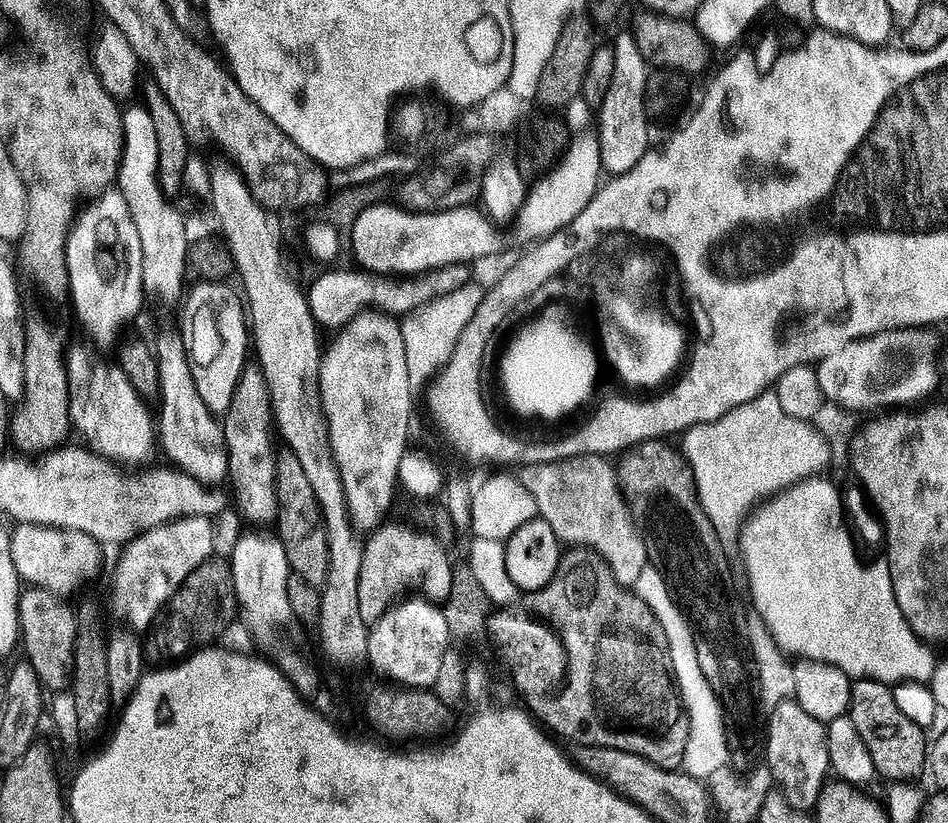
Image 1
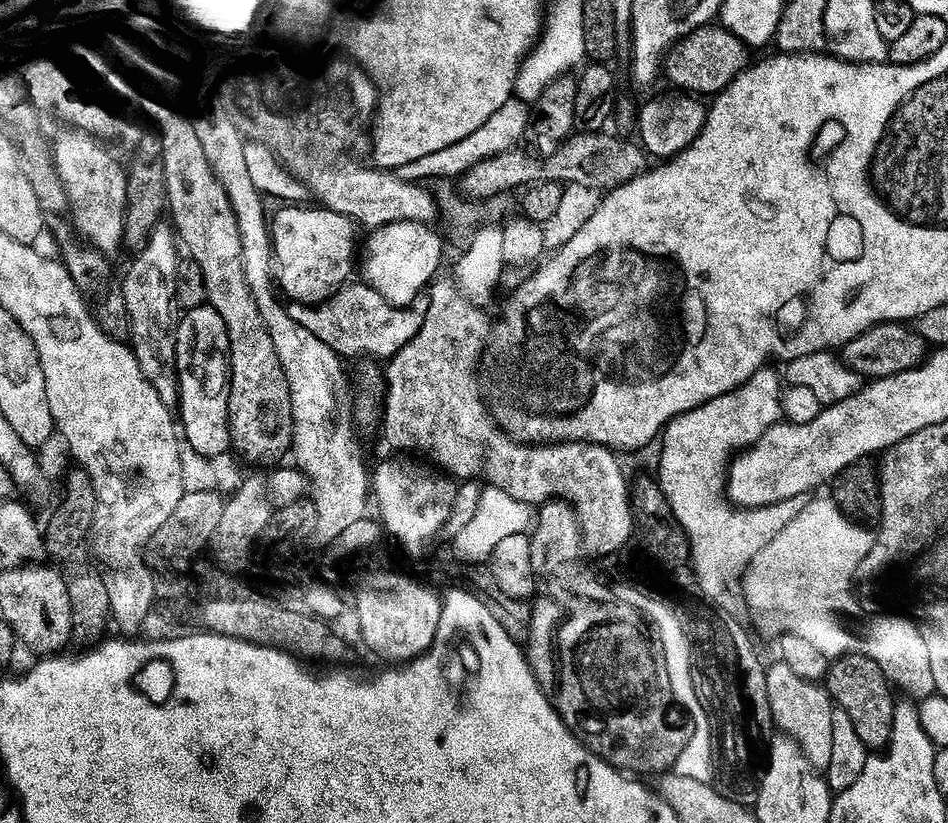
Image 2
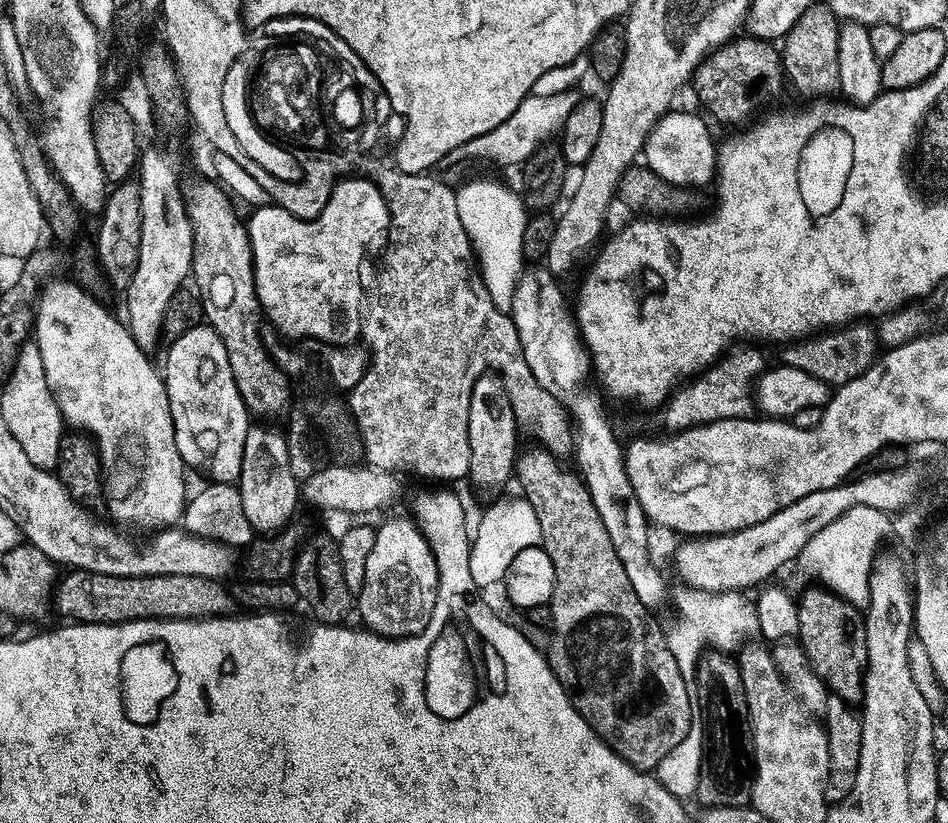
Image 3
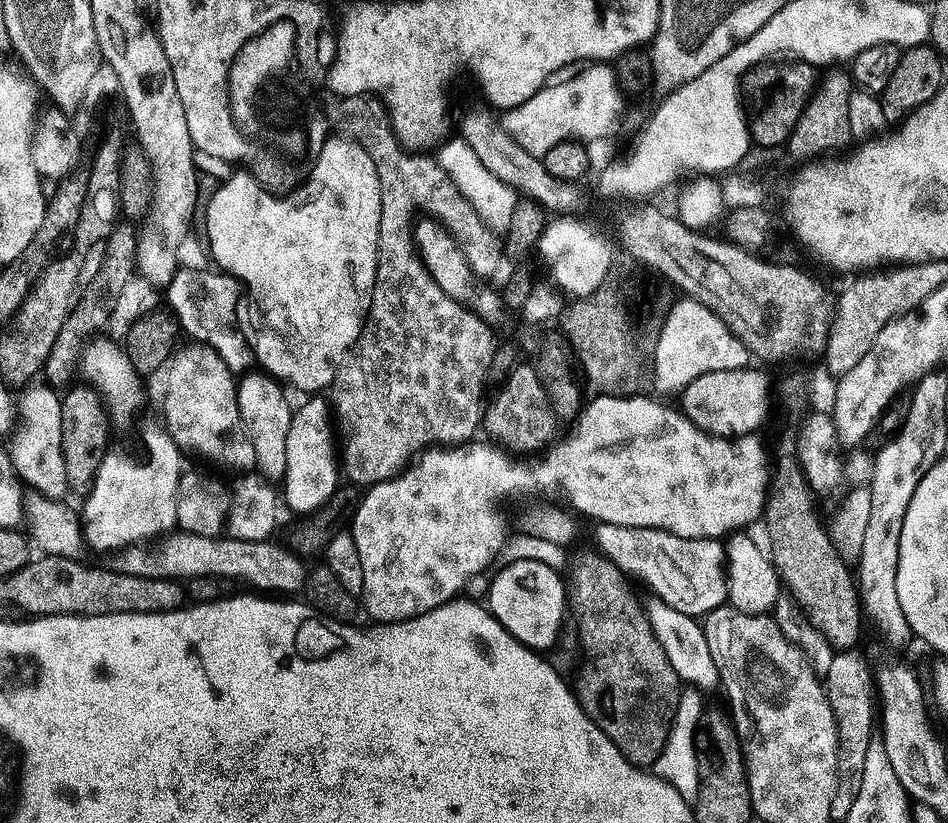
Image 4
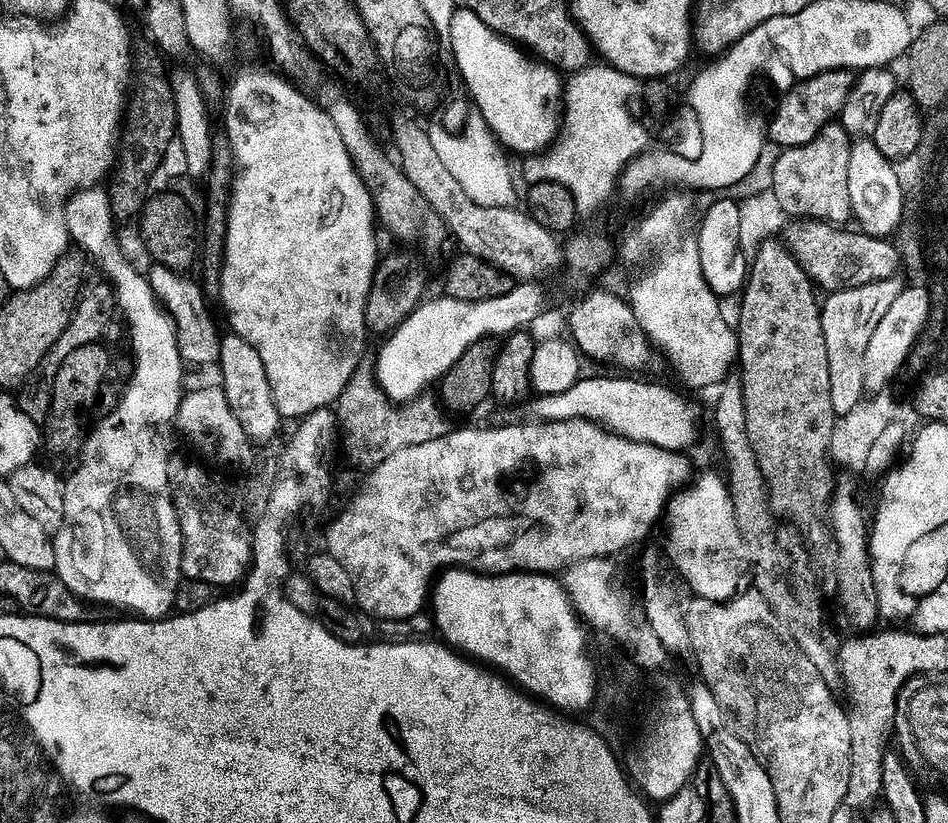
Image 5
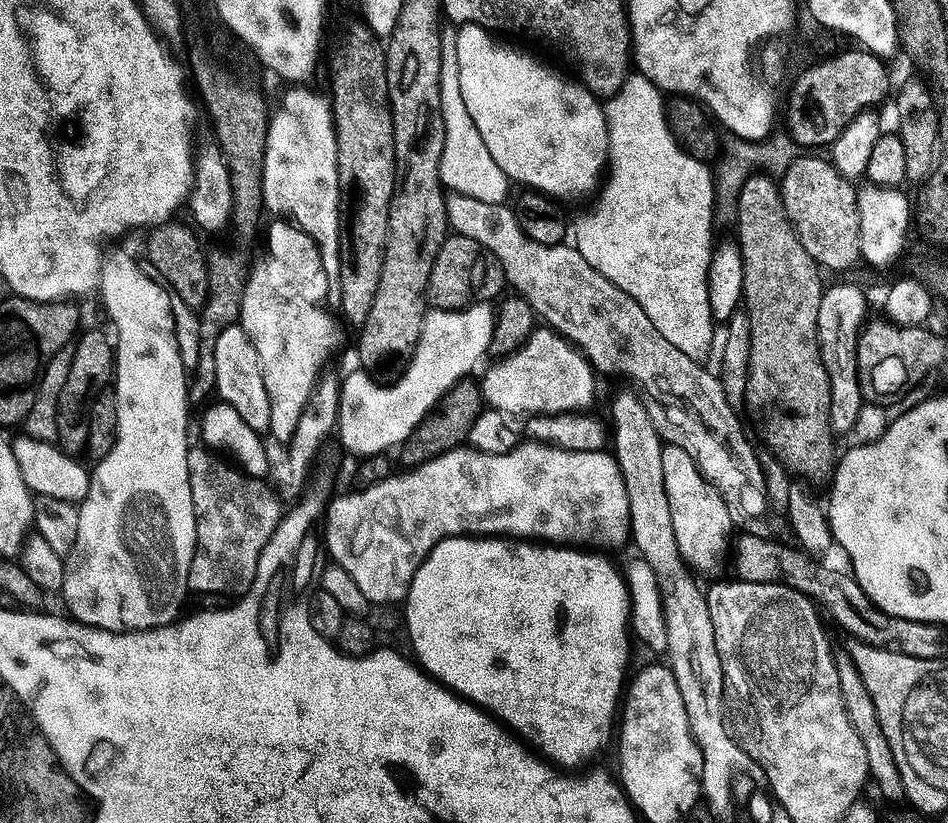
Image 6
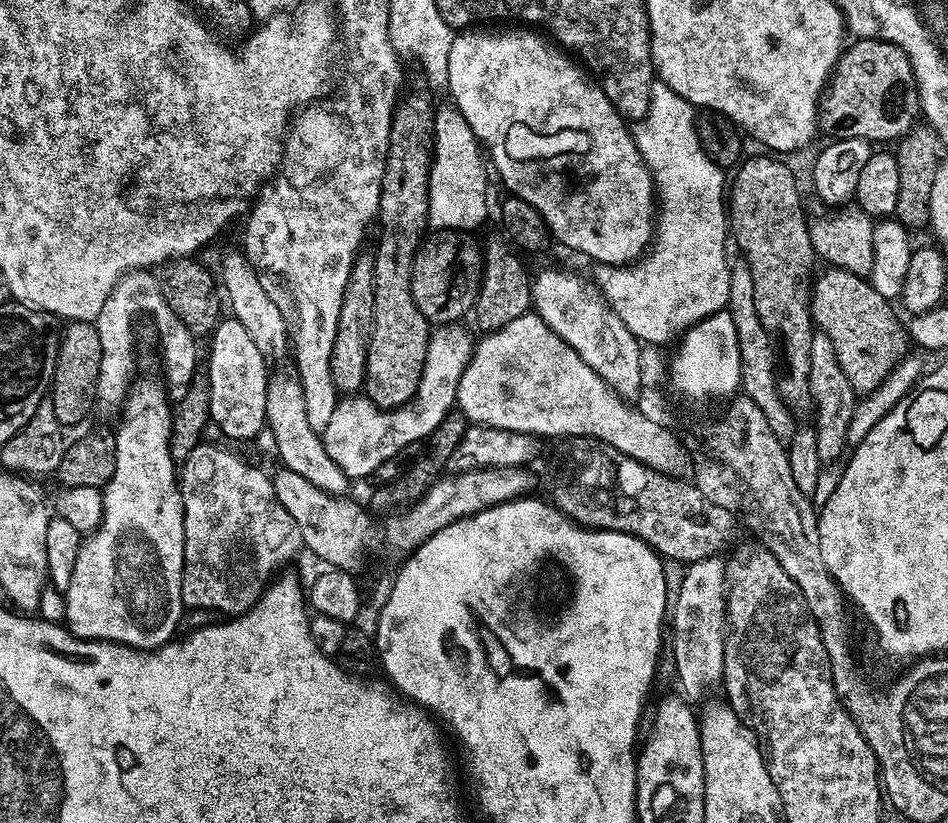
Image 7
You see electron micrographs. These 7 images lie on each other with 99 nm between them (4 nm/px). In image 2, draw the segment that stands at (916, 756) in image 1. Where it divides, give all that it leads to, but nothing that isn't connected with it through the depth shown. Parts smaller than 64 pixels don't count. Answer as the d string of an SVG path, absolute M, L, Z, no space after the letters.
M849 654L831 661L826 687L837 708L846 710L850 722L854 722L854 730L858 730L858 738L870 750L887 749L892 740L894 730L894 714L896 713L897 697L892 697L893 685L887 676L869 656Z

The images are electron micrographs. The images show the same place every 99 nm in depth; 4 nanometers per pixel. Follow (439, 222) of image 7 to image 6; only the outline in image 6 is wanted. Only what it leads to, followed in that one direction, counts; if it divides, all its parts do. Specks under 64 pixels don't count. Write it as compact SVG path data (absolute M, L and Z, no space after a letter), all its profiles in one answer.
M448 26L441 31L442 36L442 112L446 146L443 147L440 176L445 189L451 193L472 197L488 205L505 204L509 199L508 190L512 188L508 176L494 161L482 139L474 120L462 97L461 71L458 65L458 30Z

